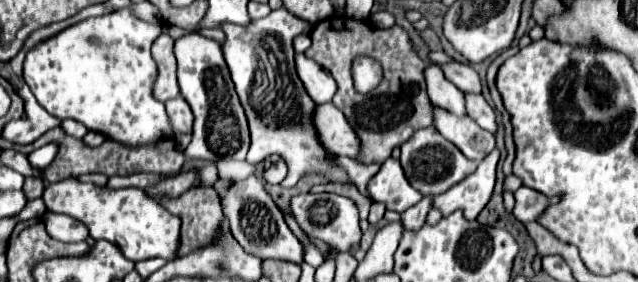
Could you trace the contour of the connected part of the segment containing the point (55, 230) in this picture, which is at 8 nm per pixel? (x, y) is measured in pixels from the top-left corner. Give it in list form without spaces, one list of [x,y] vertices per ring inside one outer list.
[[[45,212],[43,222],[47,226],[49,236],[59,242],[85,242],[89,238],[85,224],[81,224],[79,220],[73,220],[71,216],[57,214],[57,212]]]

